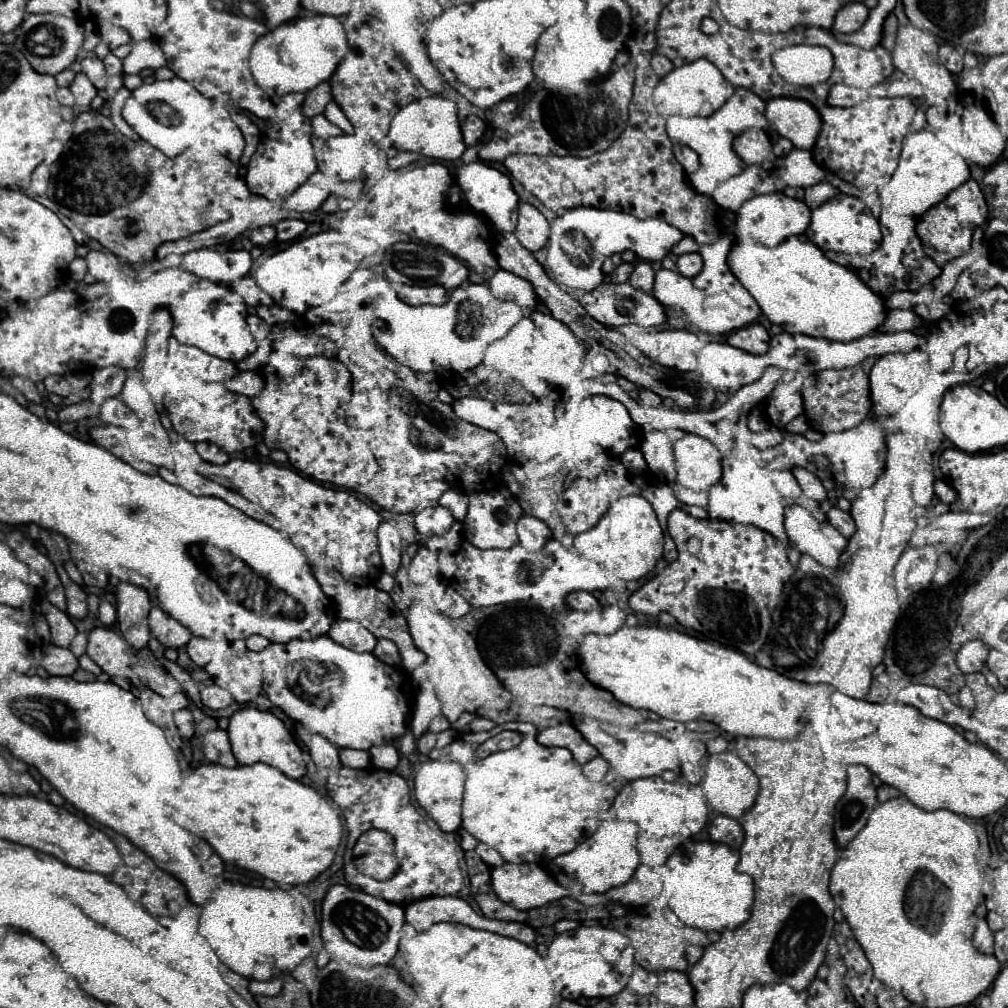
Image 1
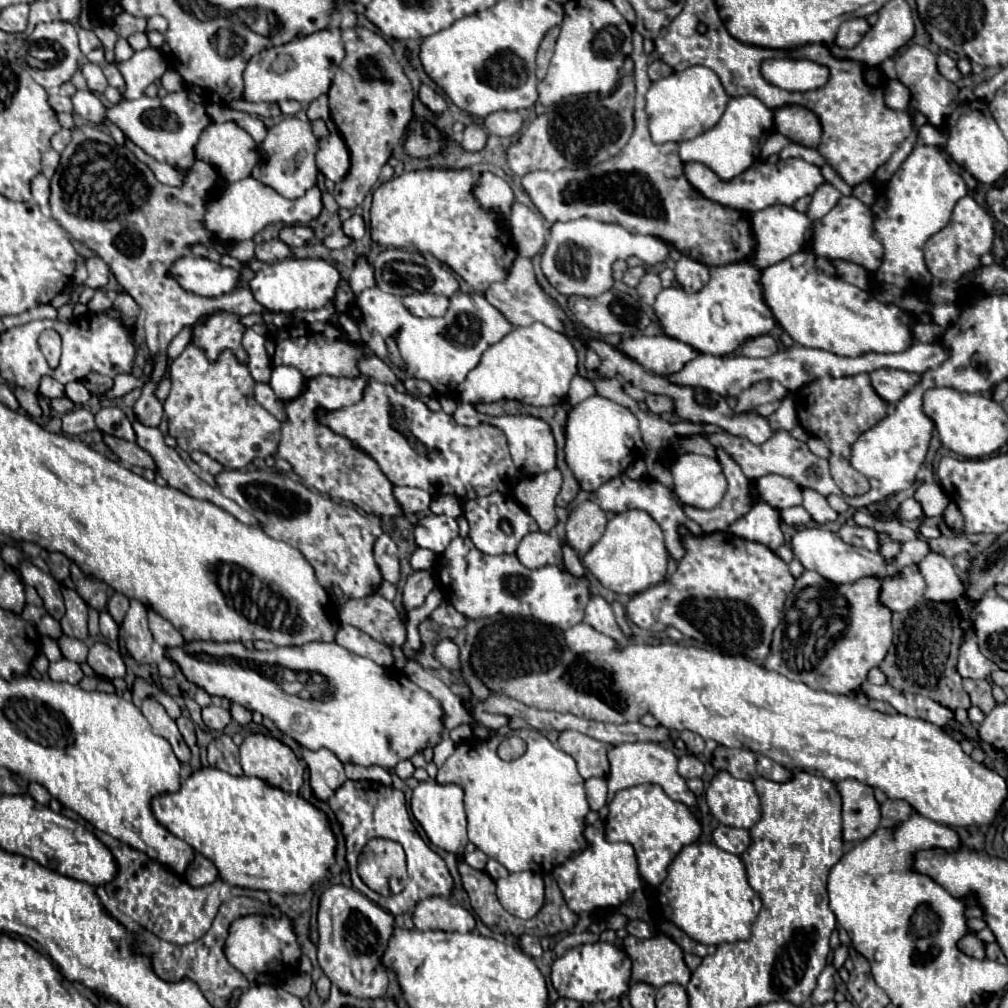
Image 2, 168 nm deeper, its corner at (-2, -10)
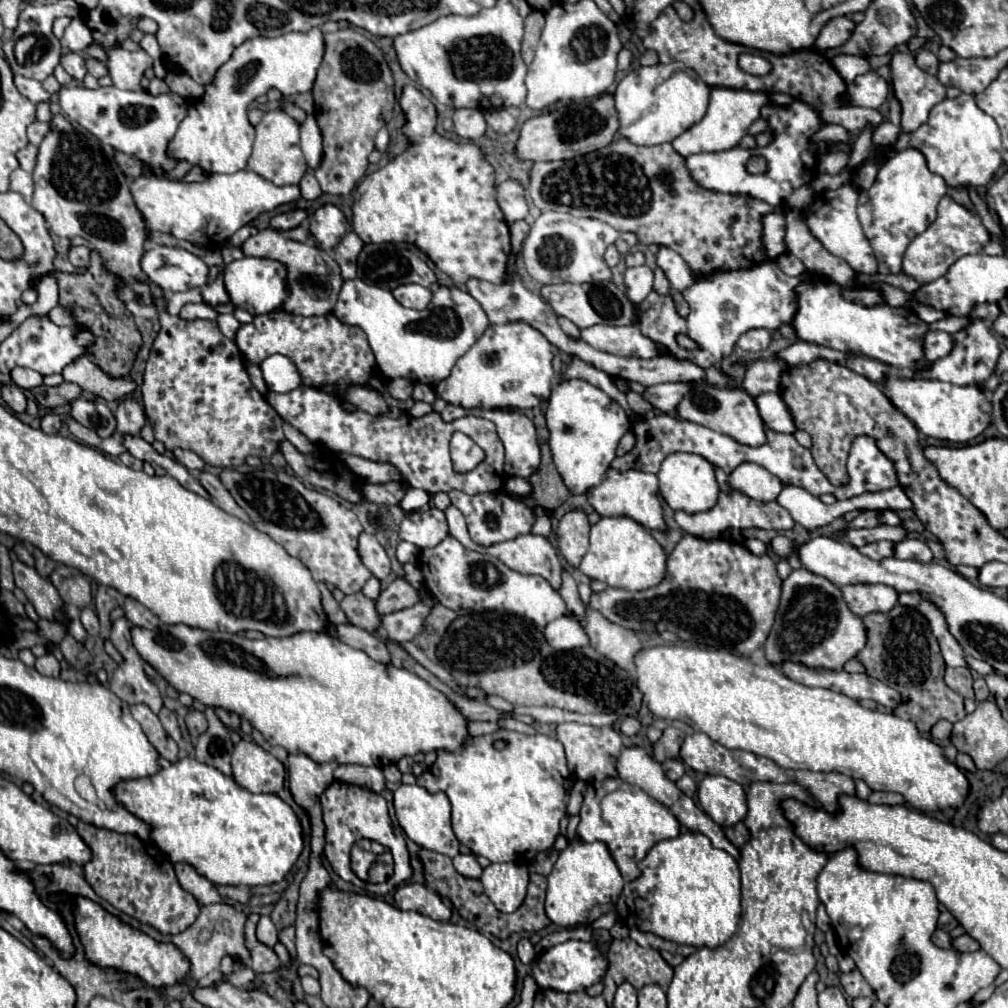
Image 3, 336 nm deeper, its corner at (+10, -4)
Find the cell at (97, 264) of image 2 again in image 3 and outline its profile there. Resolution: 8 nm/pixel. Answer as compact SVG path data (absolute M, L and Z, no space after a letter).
M73 247L69 251L69 261L73 263L73 267L77 269L83 269L89 265L91 261L91 249L89 247Z

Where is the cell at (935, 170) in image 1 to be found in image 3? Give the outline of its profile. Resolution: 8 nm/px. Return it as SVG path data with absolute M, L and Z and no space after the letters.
M913 147L895 153L881 165L873 187L859 195L857 207L865 237L869 239L873 251L879 251L879 273L901 273L903 251L915 235L923 233L935 221L937 205L947 189L945 179L929 171L923 153Z

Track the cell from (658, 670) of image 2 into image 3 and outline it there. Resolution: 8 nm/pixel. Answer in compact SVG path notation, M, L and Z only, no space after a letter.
M659 645L659 647L643 647L641 651L635 653L635 681L637 687L643 695L643 703L649 707L649 711L665 721L683 721L687 723L693 731L701 731L705 735L709 735L713 741L725 745L727 749L743 749L743 751L751 751L755 755L773 759L779 767L783 769L809 769L809 771L835 771L835 773L843 773L847 777L853 779L861 779L865 781L873 791L895 791L901 793L905 797L905 801L923 813L933 813L933 811L941 811L941 809L957 809L965 803L971 785L969 779L965 777L965 773L955 765L949 763L945 759L945 751L941 745L937 745L933 739L923 737L919 733L919 729L915 727L913 721L905 721L893 713L881 713L881 711L873 711L873 709L865 709L861 707L855 699L843 695L843 693L835 693L829 689L819 689L819 687L807 687L803 683L797 683L793 679L789 679L781 669L777 669L775 665L757 665L751 663L751 659L743 657L743 655L733 655L727 649L713 649L713 647L683 647L683 645Z

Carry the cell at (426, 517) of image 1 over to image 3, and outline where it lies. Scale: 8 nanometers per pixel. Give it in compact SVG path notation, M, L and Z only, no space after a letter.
M433 505L407 513L405 519L401 521L399 537L403 541L415 543L421 549L439 545L447 537L445 513Z

